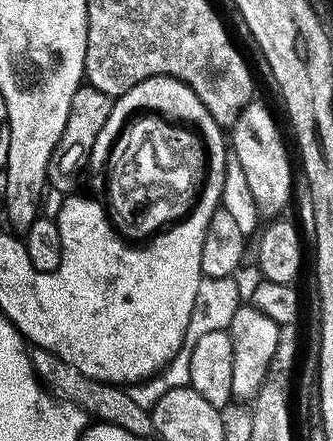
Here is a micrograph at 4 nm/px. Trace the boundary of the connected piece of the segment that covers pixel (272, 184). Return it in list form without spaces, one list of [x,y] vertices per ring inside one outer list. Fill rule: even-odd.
[[[257,100],[246,104],[234,125],[231,125],[230,148],[243,167],[259,215],[268,220],[281,215],[292,190],[290,162],[275,120],[269,110]]]

